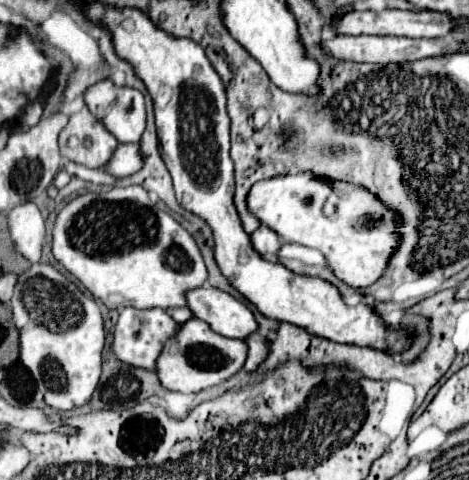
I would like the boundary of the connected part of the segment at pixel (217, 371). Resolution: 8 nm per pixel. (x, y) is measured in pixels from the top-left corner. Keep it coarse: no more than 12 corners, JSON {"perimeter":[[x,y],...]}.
{"perimeter":[[193,318],[165,342],[167,390],[201,392],[245,364],[247,342]]}

